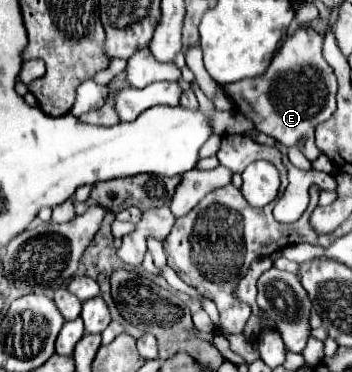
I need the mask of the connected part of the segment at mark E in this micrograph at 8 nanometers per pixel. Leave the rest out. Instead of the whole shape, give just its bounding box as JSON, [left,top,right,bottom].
[225,28,335,162]

